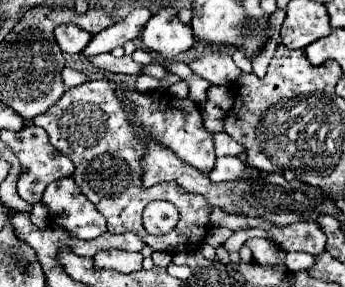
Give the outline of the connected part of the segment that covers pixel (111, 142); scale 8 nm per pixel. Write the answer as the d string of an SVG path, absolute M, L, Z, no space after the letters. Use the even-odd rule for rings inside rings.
M97 79L65 91L63 99L59 99L59 103L55 103L55 107L49 107L43 115L37 115L33 123L43 127L57 151L75 163L75 183L97 207L97 211L105 215L111 233L137 233L153 251L163 251L169 255L197 253L203 247L211 227L211 205L205 201L205 197L189 193L177 183L157 183L153 187L143 187L141 167L141 157L147 151L147 133L147 137L171 149L183 163L191 163L203 175L211 173L215 165L213 139L211 133L203 127L199 107L191 99L177 99L173 95L155 91L129 91L123 83ZM117 93L127 93L131 97L131 115L125 111L125 103L117 97ZM157 199L173 203L181 215L179 225L167 235L149 235L143 227L143 209L147 203Z

